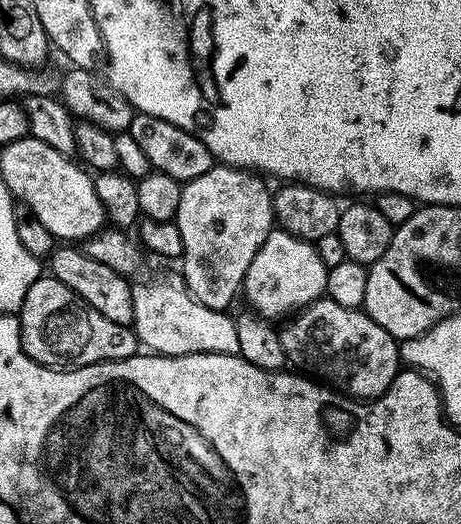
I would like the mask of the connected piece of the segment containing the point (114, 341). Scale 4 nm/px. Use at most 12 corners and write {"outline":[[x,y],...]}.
{"outline":[[54,276],[17,312],[42,366],[132,358],[131,326],[101,316]]}

